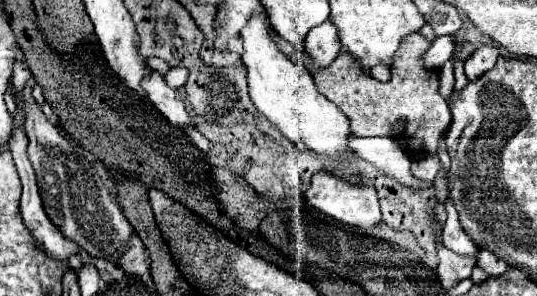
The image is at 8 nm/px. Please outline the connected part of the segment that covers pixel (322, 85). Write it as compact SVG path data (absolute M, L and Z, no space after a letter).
M411 35L405 39L395 55L395 69L391 71L389 83L373 79L369 71L363 69L355 57L351 57L351 53L341 53L327 69L315 69L313 79L317 89L349 117L351 131L357 137L389 135L397 119L407 119L407 127L397 141L411 149L423 145L427 155L435 155L437 141L451 123L451 111L439 95L439 69L425 67L423 63L423 53L429 47L431 41L423 35Z

